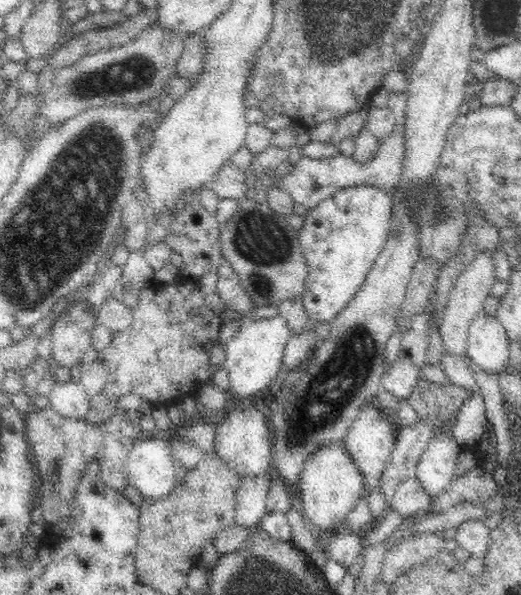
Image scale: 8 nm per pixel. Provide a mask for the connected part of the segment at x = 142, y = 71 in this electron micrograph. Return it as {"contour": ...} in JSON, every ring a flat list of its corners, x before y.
{"contour":[[155,22,124,47,116,45,109,51,87,55,57,74,53,74,46,65,39,74,37,89,37,94,43,98,40,115,49,122,63,123,89,109,105,105,135,105,159,98,165,87,178,77,177,63,183,55,184,45,183,39,163,33,158,25]]}

